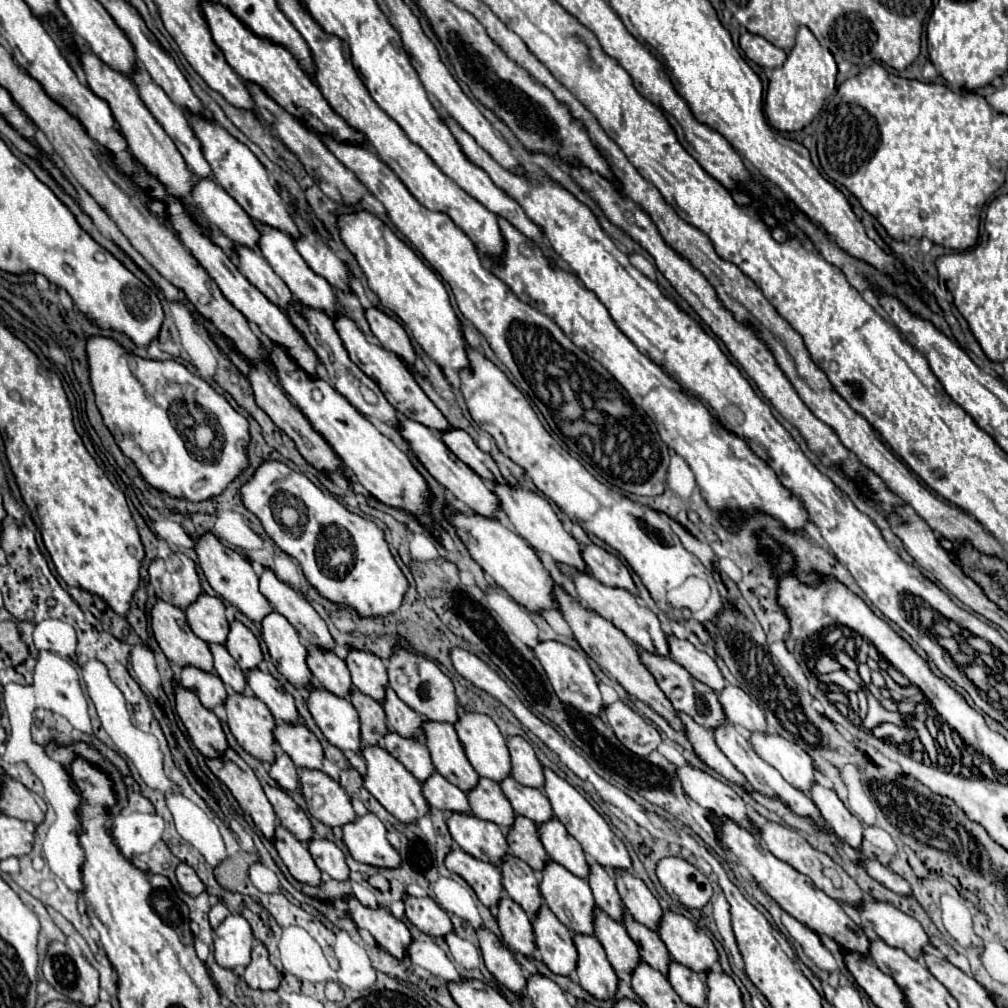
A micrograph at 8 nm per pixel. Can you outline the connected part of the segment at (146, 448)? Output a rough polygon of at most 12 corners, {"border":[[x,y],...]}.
{"border":[[106,336],[104,424],[150,486],[200,502],[248,466],[248,420],[184,364]]}

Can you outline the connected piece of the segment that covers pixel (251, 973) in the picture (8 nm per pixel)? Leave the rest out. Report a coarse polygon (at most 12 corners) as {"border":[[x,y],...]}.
{"border":[[262,942],[252,948],[244,980],[250,988],[276,990],[278,972]]}

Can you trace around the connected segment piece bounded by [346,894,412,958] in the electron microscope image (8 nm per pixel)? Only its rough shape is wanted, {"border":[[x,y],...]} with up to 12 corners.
{"border":[[352,894],[346,904],[356,926],[366,928],[396,958],[412,936],[382,906],[368,908]]}

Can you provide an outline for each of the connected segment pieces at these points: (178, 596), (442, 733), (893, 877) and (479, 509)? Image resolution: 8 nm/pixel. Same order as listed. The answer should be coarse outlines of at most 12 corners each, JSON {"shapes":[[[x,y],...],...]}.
{"shapes":[[[184,554],[152,560],[156,596],[182,610],[202,592]],[[424,720],[434,768],[468,792],[478,782],[454,726]],[[860,860],[868,874],[892,892],[910,896],[904,878],[878,860]],[[400,418],[398,432],[424,468],[476,514],[498,496],[438,432]]]}

